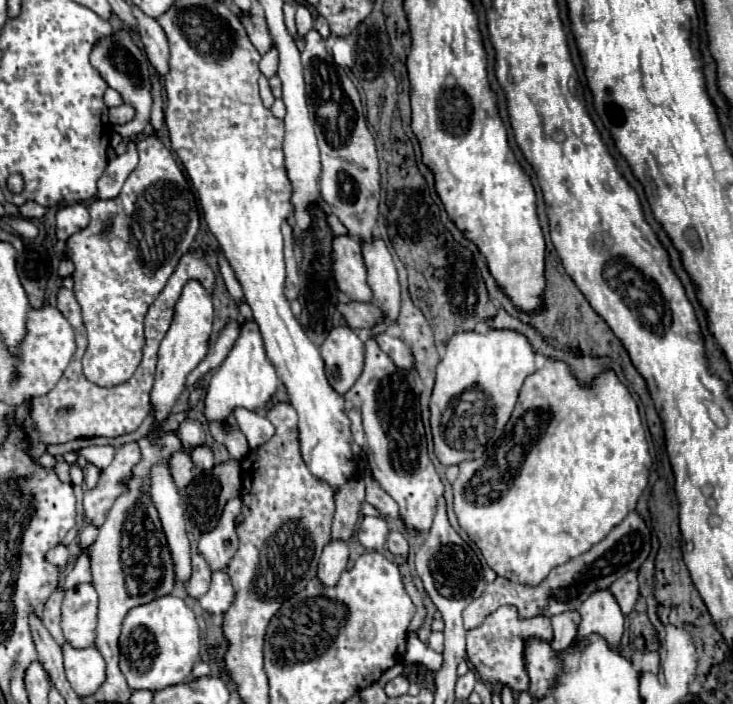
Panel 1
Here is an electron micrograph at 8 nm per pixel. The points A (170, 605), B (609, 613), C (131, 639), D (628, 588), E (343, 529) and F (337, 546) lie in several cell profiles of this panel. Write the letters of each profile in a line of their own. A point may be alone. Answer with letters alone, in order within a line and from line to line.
A C
B
D
E
F

